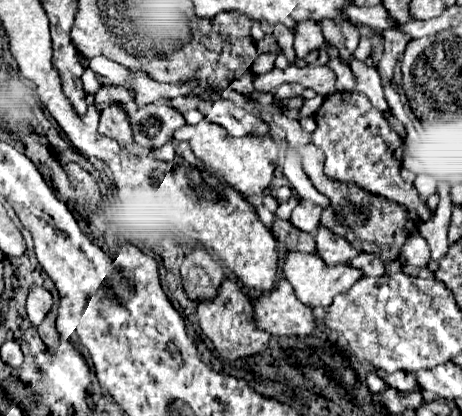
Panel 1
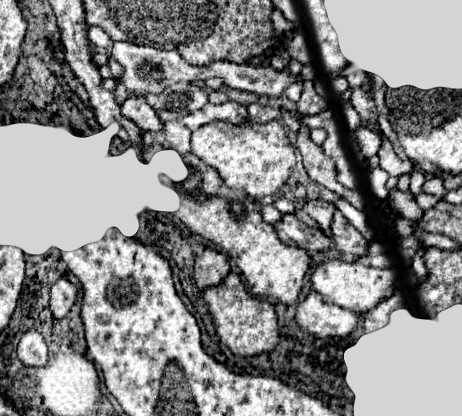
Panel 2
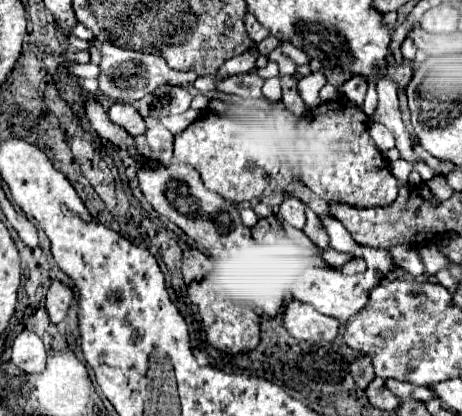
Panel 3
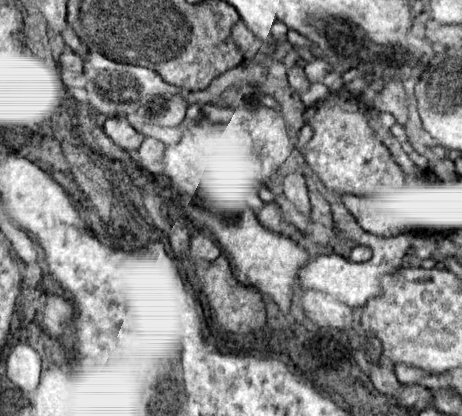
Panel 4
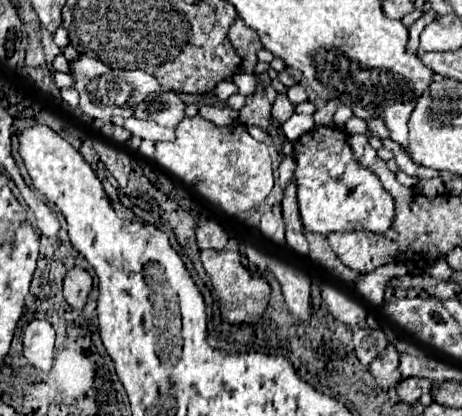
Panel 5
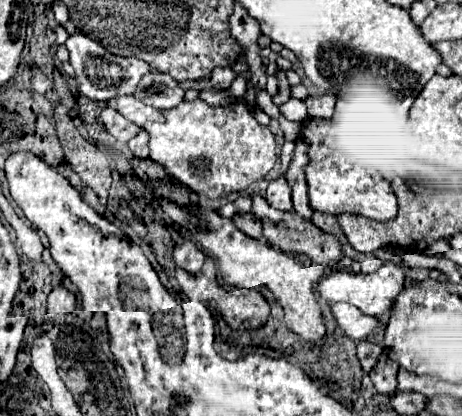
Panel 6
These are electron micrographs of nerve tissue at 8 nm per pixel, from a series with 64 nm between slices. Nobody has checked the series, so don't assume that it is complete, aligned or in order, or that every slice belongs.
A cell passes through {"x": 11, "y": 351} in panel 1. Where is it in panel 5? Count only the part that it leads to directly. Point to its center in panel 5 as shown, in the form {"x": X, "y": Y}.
{"x": 39, "y": 339}

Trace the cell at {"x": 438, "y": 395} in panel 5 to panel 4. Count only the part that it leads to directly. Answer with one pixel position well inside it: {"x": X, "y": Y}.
{"x": 448, "y": 404}

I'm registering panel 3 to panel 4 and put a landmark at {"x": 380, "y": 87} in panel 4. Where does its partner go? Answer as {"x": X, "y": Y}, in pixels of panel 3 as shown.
{"x": 374, "y": 100}

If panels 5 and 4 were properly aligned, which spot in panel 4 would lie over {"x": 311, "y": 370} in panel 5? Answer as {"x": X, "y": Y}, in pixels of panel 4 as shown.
{"x": 311, "y": 368}

